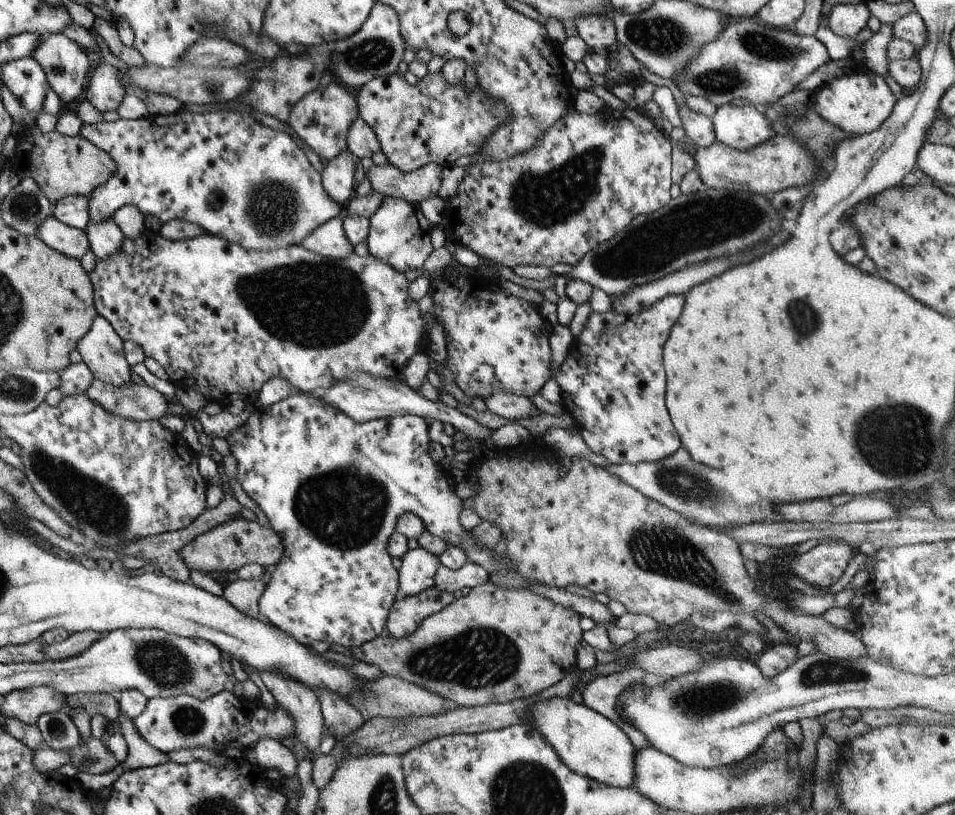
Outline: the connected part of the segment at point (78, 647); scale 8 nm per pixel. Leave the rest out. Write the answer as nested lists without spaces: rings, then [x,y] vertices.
[[[81,631],[70,633],[69,636],[60,643],[47,645],[43,642],[42,653],[45,659],[63,660],[81,654],[88,649],[98,638],[103,636],[100,632]]]

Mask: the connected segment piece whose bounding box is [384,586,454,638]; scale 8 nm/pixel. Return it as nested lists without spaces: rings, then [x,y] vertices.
[[[435,586],[416,595],[396,598],[389,609],[384,631],[395,638],[407,636],[424,618],[439,612],[453,599],[451,593],[440,591]]]

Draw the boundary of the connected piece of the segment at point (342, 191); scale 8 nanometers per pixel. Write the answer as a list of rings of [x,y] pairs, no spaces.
[[[346,148],[337,156],[330,158],[320,173],[321,184],[325,192],[330,196],[330,199],[343,208],[355,194],[353,172],[355,172],[359,161],[360,159]]]

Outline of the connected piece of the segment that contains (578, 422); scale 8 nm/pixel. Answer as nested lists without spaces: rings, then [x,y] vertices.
[[[665,295],[649,308],[632,315],[590,311],[581,332],[573,337],[562,363],[552,372],[560,388],[562,406],[573,417],[576,433],[591,452],[603,455],[612,465],[655,463],[680,447],[680,438],[665,403],[666,376],[662,352],[670,328],[680,315],[684,295]]]

